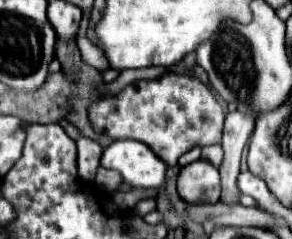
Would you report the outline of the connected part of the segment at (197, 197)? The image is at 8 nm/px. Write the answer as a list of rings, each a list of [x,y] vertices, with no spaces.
[[[195,160],[181,168],[177,178],[179,196],[191,204],[217,204],[221,194],[219,170],[207,160]]]

